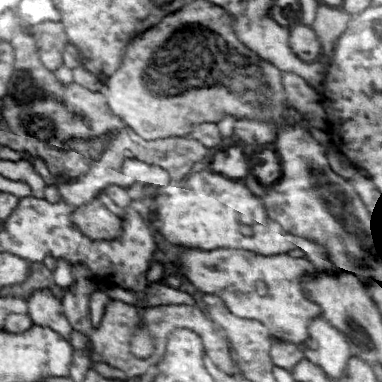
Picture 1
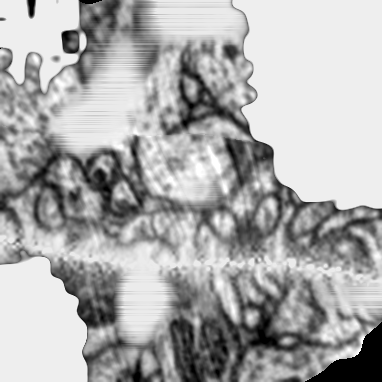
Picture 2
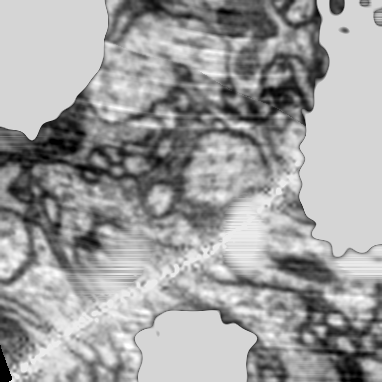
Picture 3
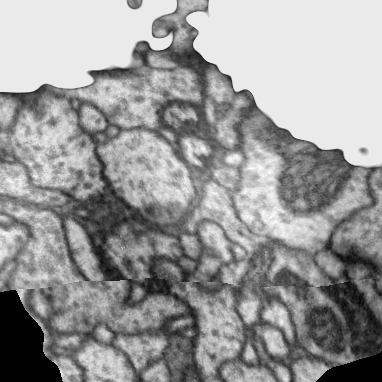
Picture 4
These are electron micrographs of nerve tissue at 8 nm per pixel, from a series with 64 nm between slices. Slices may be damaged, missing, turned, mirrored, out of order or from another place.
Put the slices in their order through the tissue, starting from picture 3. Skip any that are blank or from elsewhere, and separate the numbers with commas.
3, 2, 4, 1

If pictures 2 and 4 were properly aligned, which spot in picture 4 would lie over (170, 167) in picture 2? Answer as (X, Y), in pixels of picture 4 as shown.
(155, 160)

